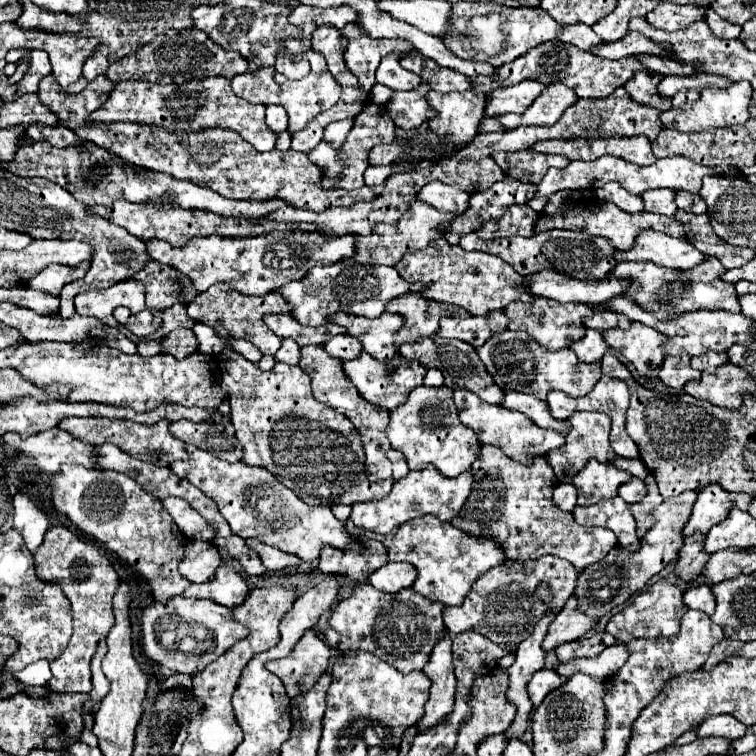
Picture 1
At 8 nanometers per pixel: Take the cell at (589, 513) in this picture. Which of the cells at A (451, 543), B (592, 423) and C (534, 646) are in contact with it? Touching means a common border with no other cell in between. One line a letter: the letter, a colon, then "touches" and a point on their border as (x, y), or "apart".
A: apart
B: apart
C: apart

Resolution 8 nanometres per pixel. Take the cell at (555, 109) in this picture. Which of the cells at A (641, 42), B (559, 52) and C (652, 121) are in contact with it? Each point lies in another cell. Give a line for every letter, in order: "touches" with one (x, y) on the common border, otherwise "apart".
A: apart
B: touches (564, 85)
C: touches (563, 113)

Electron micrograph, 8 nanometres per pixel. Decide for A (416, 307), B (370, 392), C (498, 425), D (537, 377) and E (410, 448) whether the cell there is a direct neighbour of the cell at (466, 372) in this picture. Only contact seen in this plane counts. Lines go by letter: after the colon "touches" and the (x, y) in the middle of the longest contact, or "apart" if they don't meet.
A: touches (415, 340)
B: touches (413, 360)
C: touches (477, 396)
D: touches (487, 371)
E: touches (448, 387)

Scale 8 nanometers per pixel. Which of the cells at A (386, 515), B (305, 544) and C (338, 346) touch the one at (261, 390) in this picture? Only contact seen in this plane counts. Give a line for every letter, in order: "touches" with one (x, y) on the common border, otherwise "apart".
A: touches (373, 500)
B: touches (284, 485)
C: apart

